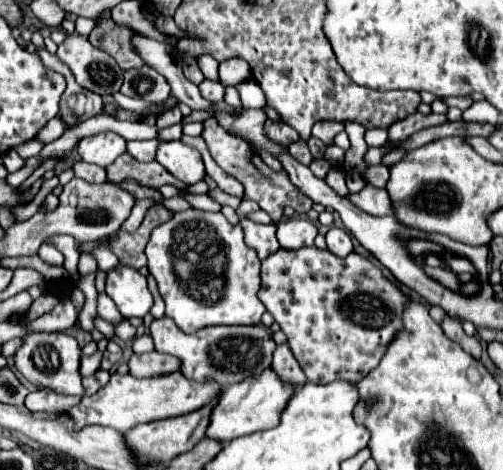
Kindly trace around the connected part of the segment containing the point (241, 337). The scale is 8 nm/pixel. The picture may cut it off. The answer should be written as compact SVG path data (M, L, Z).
M171 317L155 319L149 327L149 335L155 341L155 349L159 353L175 355L183 361L181 373L193 381L205 381L213 379L223 387L229 387L237 381L243 381L245 377L251 377L253 373L263 373L267 367L271 367L271 355L277 347L271 331L263 325L253 327L205 327L197 333L183 333Z

